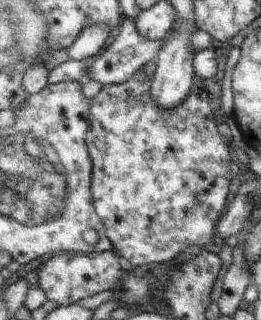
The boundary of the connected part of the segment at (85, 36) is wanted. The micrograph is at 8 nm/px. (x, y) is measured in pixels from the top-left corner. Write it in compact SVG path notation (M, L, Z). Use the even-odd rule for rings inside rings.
M96 25L84 29L76 39L76 43L68 49L68 59L78 59L78 61L96 59L98 53L104 49L110 33L112 29L108 25Z

